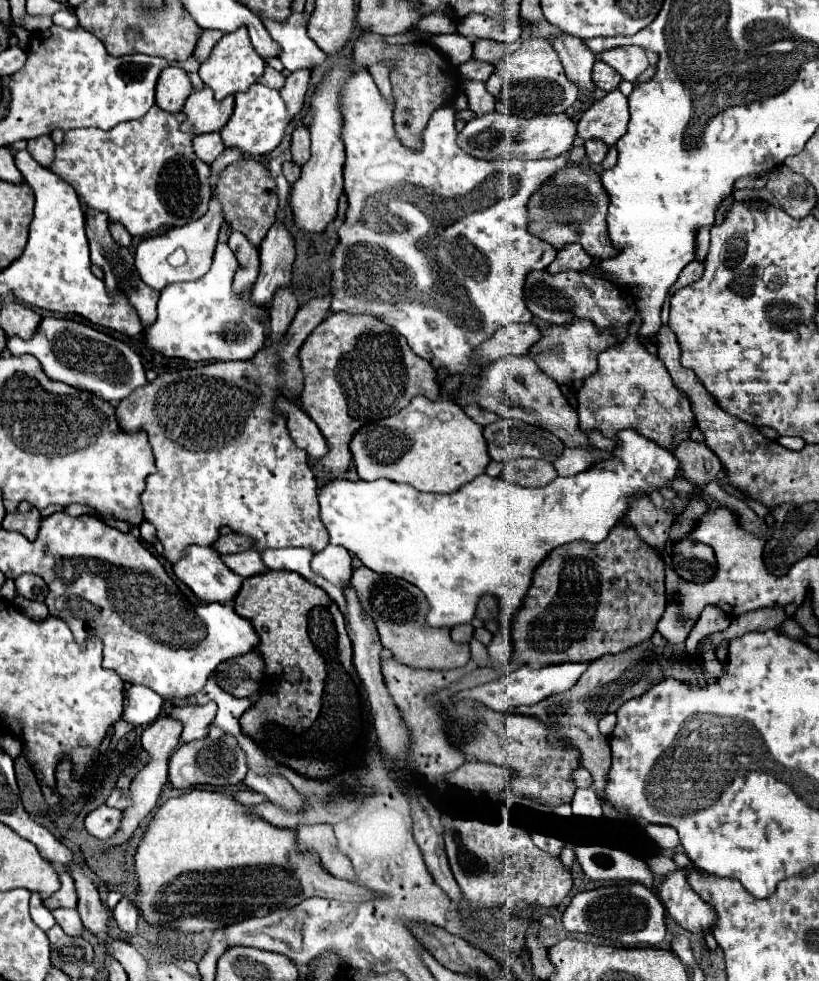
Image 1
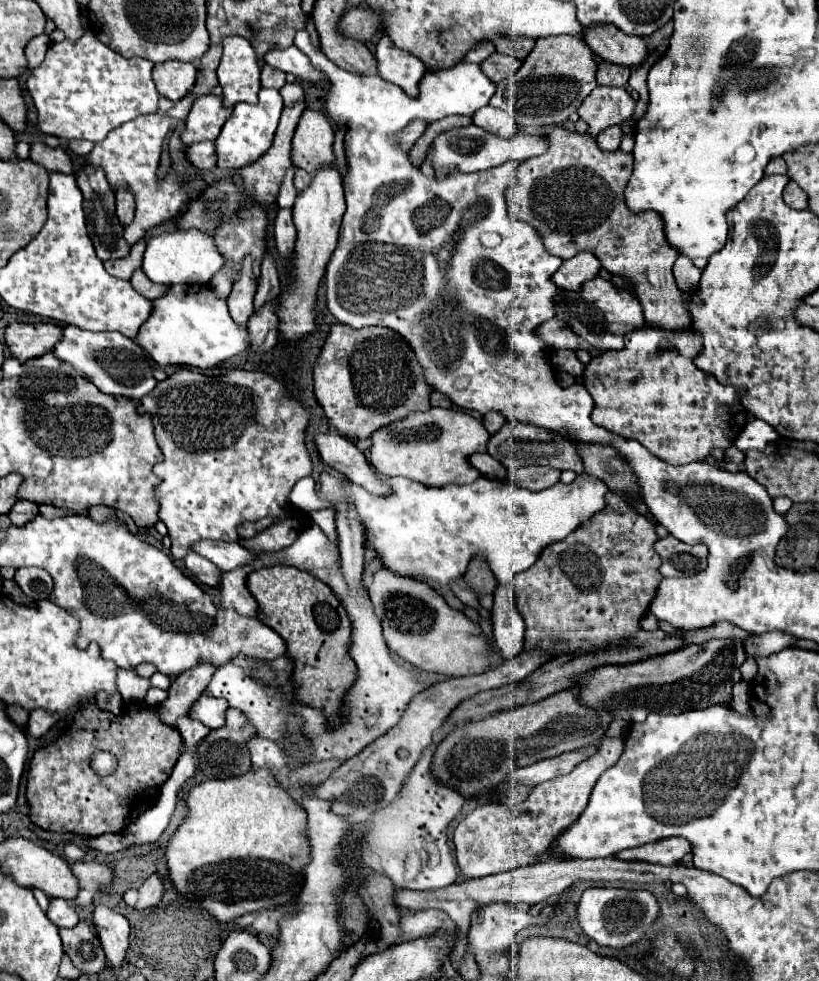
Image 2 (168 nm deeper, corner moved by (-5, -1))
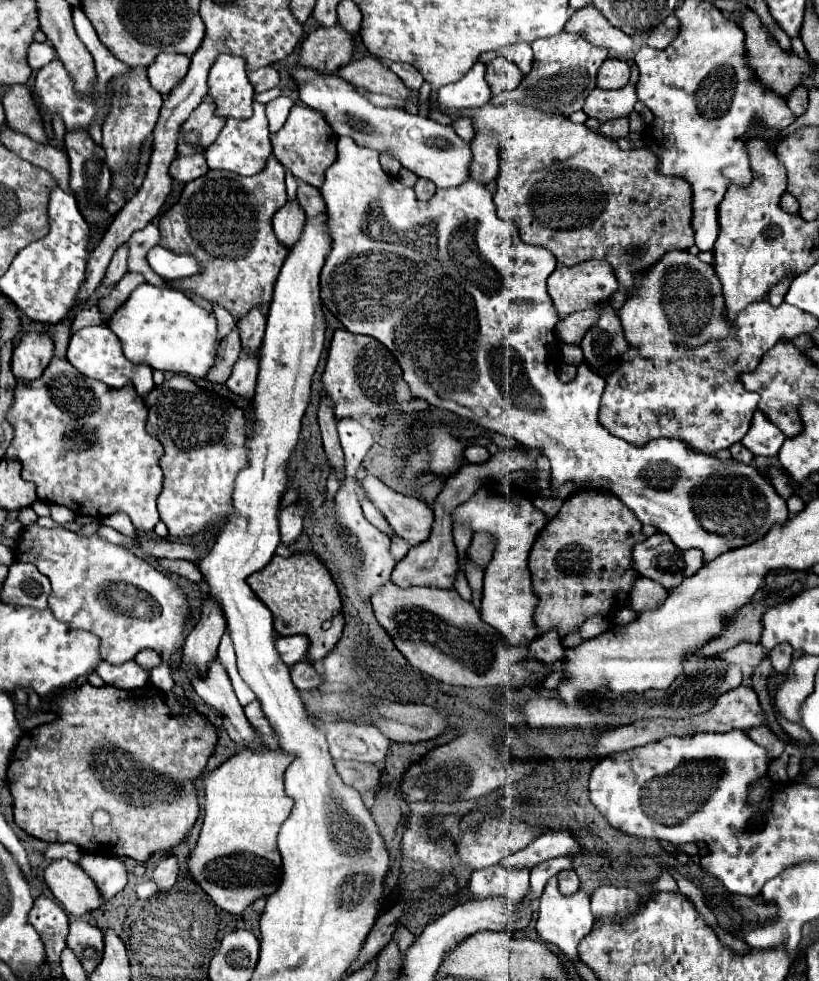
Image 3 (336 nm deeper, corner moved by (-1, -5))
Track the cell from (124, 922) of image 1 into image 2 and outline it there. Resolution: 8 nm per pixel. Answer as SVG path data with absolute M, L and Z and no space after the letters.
M153 873L141 887L139 887L139 903L135 909L147 909L147 907L155 907L161 897L163 897L163 881L159 877L159 873Z

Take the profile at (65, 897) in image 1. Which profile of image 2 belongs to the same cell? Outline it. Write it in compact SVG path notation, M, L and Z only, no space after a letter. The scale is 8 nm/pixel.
M77 861L71 865L71 871L77 875L79 879L79 895L75 899L75 905L89 905L93 903L93 897L99 889L107 887L113 883L113 869L105 863L97 863L97 861Z

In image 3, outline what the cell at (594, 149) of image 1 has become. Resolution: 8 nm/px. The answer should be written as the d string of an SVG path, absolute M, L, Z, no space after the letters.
M625 117L625 119L613 119L611 123L601 123L597 131L607 139L617 141L617 139L629 135L629 119Z

